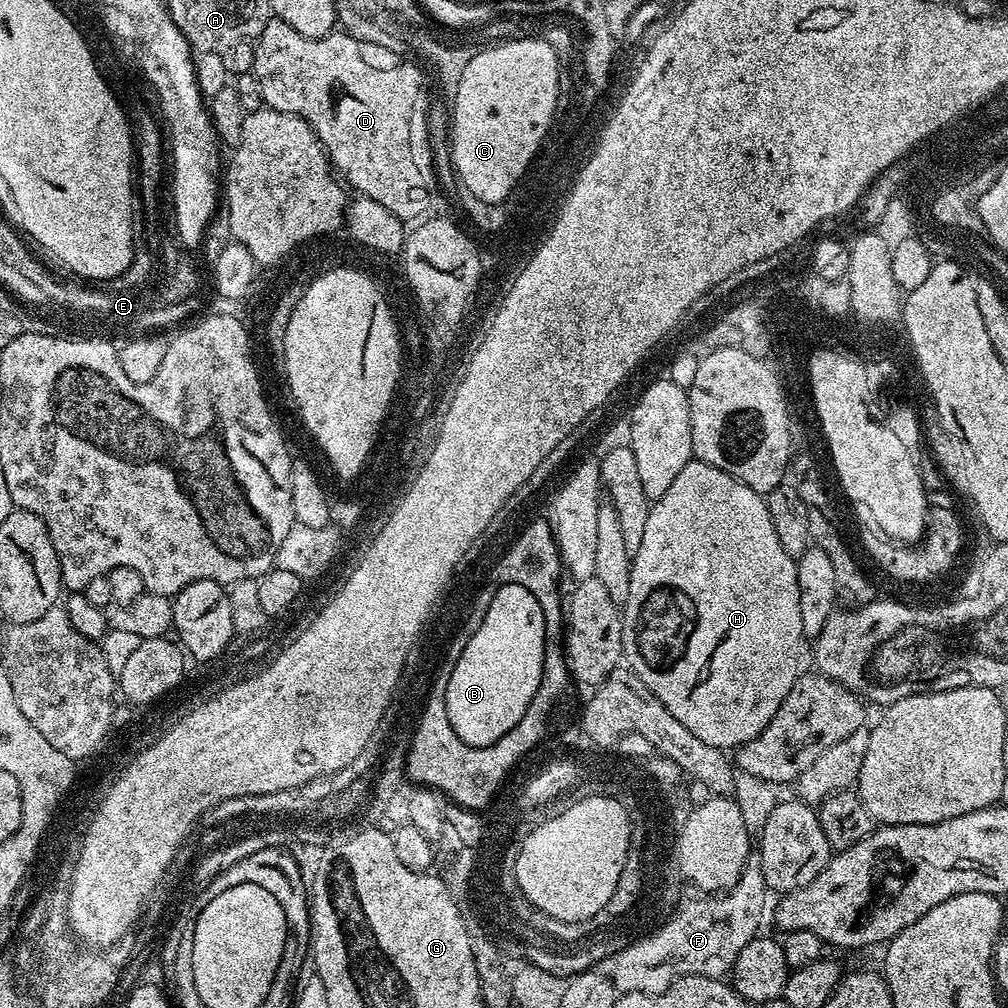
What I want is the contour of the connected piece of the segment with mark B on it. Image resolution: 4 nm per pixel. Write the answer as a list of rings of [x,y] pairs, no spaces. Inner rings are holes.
[[[517,584],[499,585],[482,621],[482,626],[475,631],[469,642],[459,649],[458,655],[446,676],[448,685],[444,688],[442,704],[446,708],[446,714],[450,718],[450,726],[454,730],[454,734],[458,734],[458,738],[462,738],[462,742],[466,742],[472,748],[490,746],[494,742],[498,742],[498,738],[502,738],[502,734],[506,734],[510,730],[514,730],[514,726],[518,726],[518,718],[522,718],[522,714],[526,713],[526,706],[530,706],[530,698],[534,698],[534,690],[538,690],[538,682],[542,678],[543,642],[543,614],[542,606],[538,606],[538,598],[534,598],[534,594],[530,594],[530,590],[526,590],[526,586],[518,586]]]

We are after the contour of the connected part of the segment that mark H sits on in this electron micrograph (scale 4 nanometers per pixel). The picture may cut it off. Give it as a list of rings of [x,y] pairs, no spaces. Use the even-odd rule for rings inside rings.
[[[693,459],[674,478],[670,490],[662,494],[660,500],[649,507],[646,518],[646,530],[642,534],[642,546],[631,557],[630,594],[622,607],[622,642],[624,643],[623,659],[627,667],[632,669],[642,682],[702,742],[715,748],[735,750],[740,745],[750,742],[774,718],[774,714],[782,706],[782,698],[790,694],[798,675],[796,667],[800,664],[800,640],[805,639],[802,630],[802,614],[800,613],[800,595],[798,594],[798,578],[796,577],[796,560],[786,550],[782,550],[782,542],[778,542],[778,533],[774,530],[774,522],[770,522],[768,501],[763,495],[750,486],[738,482],[730,474],[718,470],[709,464]]]

